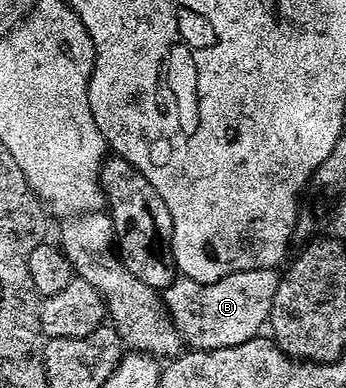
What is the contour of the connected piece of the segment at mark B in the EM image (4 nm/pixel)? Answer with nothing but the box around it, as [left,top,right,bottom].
[162,268,279,351]

